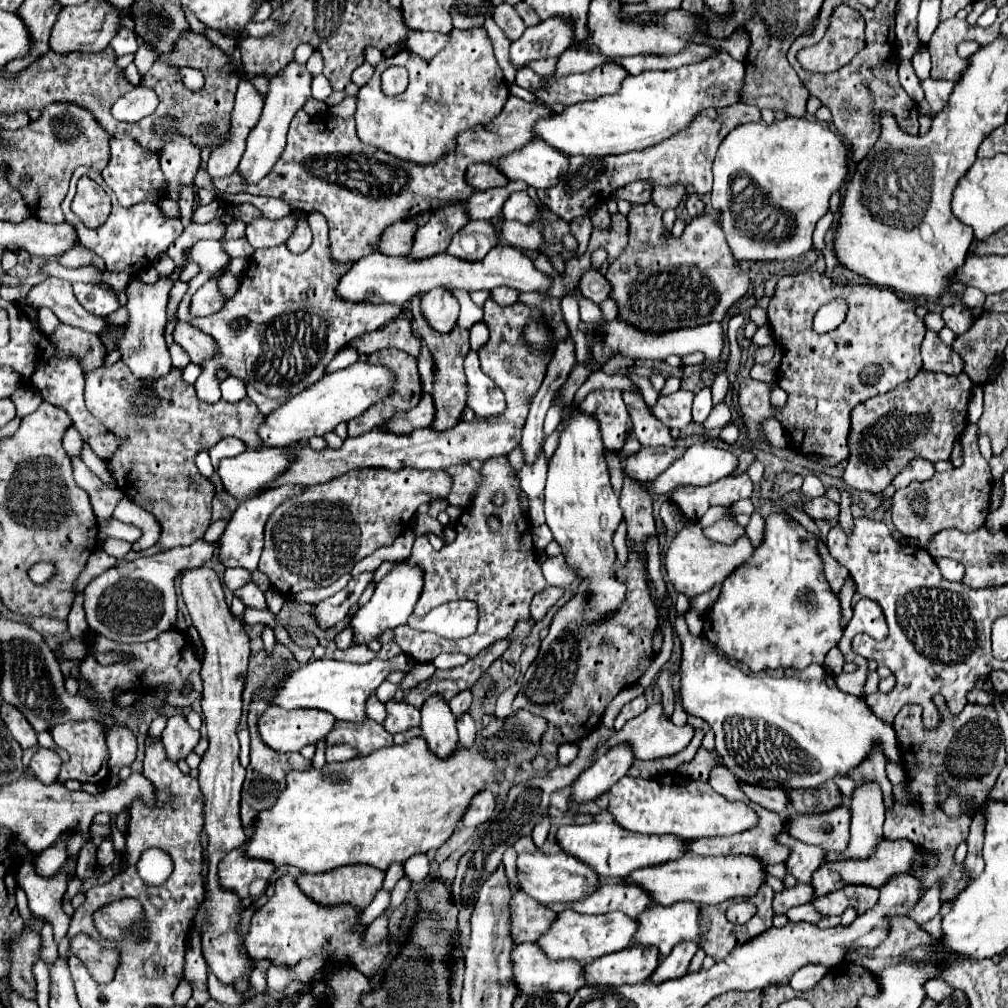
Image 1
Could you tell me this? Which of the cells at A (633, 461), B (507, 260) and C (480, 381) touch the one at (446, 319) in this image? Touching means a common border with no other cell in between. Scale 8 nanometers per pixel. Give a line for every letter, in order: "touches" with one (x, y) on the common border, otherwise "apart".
A: apart
B: touches (435, 288)
C: apart

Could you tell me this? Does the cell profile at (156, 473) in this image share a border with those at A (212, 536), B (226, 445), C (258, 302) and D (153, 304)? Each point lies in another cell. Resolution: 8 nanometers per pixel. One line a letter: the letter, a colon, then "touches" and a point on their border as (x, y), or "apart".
A: touches (207, 529)
B: touches (230, 436)
C: touches (255, 404)
D: touches (139, 378)

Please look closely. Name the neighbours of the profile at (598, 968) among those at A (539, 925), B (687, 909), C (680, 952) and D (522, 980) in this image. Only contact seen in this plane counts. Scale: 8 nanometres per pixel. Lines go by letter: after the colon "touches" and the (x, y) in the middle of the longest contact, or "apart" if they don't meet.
A: apart
B: touches (649, 945)
C: touches (653, 970)
D: touches (583, 976)

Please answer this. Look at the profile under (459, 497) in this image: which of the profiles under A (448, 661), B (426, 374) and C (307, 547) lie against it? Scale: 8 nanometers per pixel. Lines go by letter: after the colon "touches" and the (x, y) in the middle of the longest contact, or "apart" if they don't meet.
A: apart
B: apart
C: touches (450, 483)

